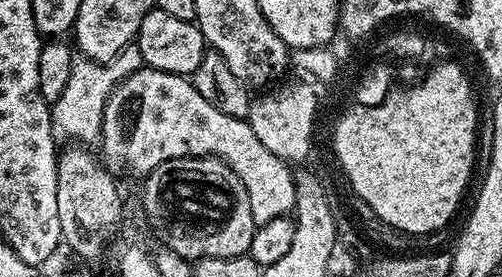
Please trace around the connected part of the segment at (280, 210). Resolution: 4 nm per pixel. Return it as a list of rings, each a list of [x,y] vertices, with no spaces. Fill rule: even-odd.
[[[144,65],[122,79],[105,105],[102,143],[101,158],[108,168],[116,172],[136,171],[139,177],[170,159],[212,155],[229,165],[241,185],[245,185],[256,228],[290,216],[295,210],[296,172],[290,171],[289,163],[265,149],[247,119],[229,117],[229,113],[213,109],[213,105],[197,93],[190,78],[182,75]]]

